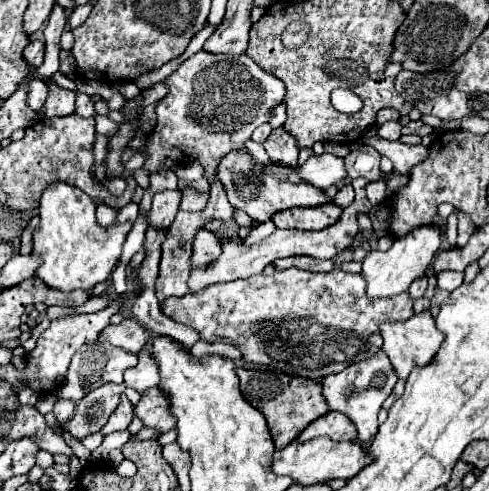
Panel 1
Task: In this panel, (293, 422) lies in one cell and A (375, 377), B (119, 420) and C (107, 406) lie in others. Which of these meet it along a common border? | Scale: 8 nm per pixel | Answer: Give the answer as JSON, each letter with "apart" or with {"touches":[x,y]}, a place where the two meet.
{"A":{"touches":[324,395]},"B":"apart","C":"apart"}

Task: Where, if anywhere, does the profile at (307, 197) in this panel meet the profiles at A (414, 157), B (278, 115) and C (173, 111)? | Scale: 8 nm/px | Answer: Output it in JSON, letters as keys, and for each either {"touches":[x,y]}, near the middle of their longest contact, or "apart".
{"A":"apart","B":"apart","C":{"touches":[226,154]}}

